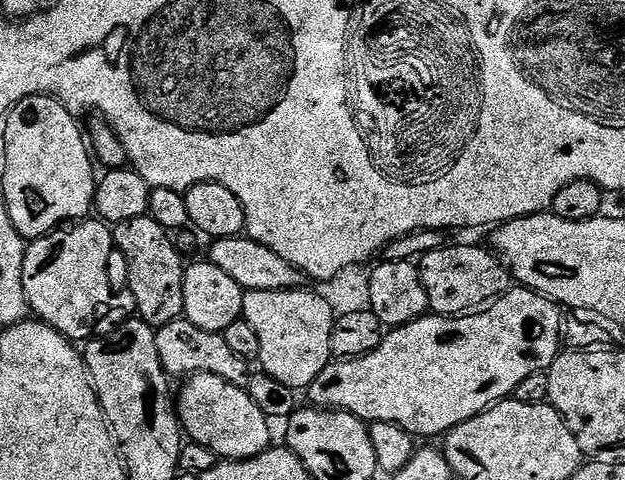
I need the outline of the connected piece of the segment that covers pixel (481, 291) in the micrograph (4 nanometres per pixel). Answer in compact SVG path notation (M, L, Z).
M450 243L420 257L421 281L429 299L428 311L434 316L463 316L488 305L511 287L508 268L488 247Z

